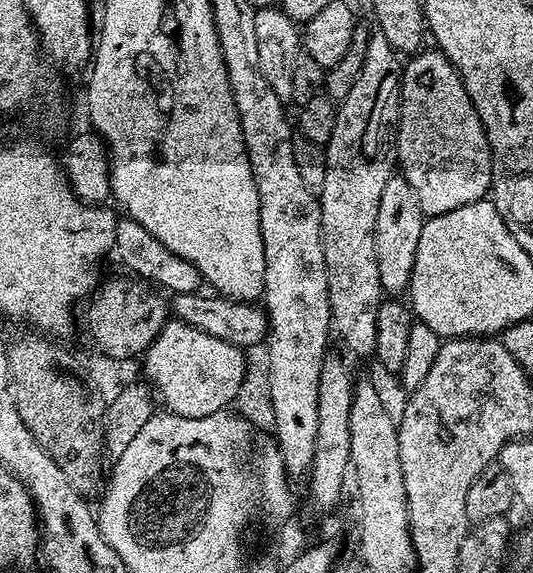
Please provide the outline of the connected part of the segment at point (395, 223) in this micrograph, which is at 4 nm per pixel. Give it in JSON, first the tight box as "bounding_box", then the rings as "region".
{"bounding_box":[375,176,425,296],"region":[[[392,176],[389,184],[381,192],[381,204],[377,208],[375,225],[375,251],[377,252],[377,272],[381,276],[384,291],[391,296],[399,296],[406,291],[414,270],[414,258],[420,248],[421,230],[425,221],[422,208],[417,204],[417,196],[411,185],[402,176]]]}

